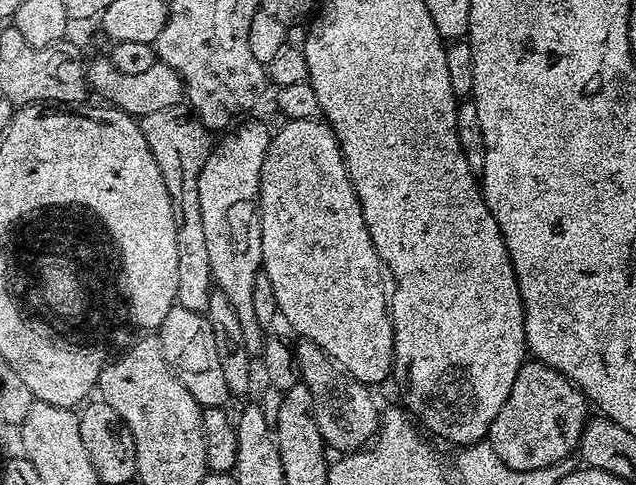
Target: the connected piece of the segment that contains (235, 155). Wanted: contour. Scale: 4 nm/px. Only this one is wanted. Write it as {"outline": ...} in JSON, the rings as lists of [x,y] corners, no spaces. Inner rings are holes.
{"outline":[[[240,121],[234,128],[228,129],[220,137],[224,138],[212,145],[211,154],[197,180],[197,196],[201,200],[201,224],[205,224],[205,245],[209,251],[212,283],[216,289],[225,292],[229,304],[233,304],[233,312],[237,312],[241,332],[245,335],[245,348],[249,348],[252,356],[259,356],[263,353],[265,328],[257,324],[253,283],[263,264],[259,189],[261,168],[265,164],[273,130],[263,122],[247,121]]]}

